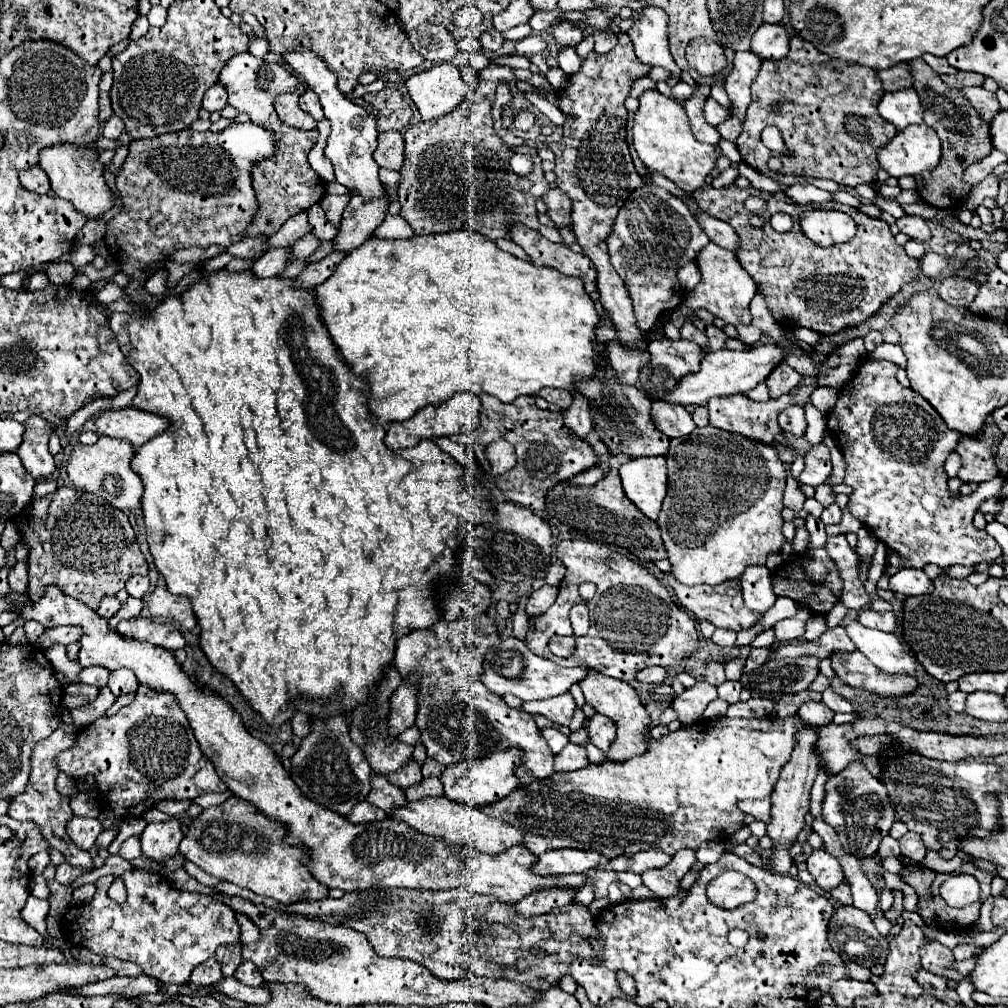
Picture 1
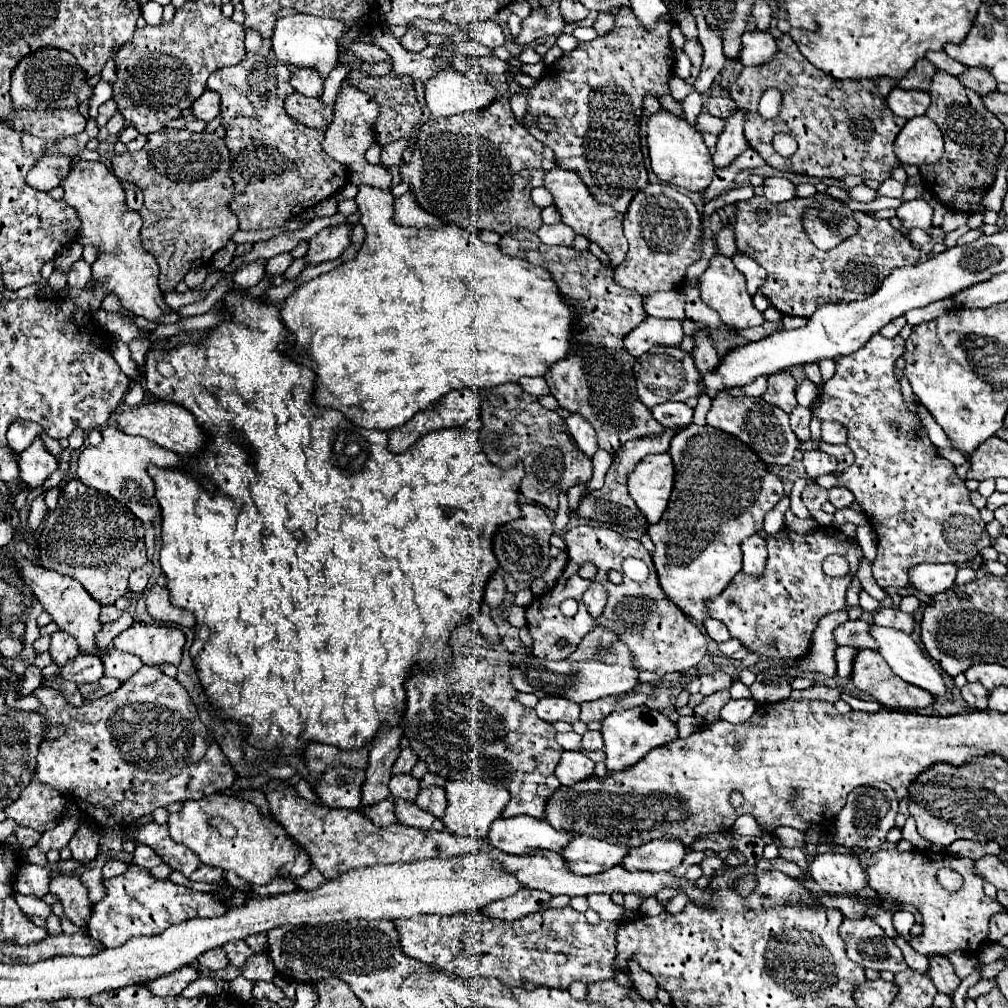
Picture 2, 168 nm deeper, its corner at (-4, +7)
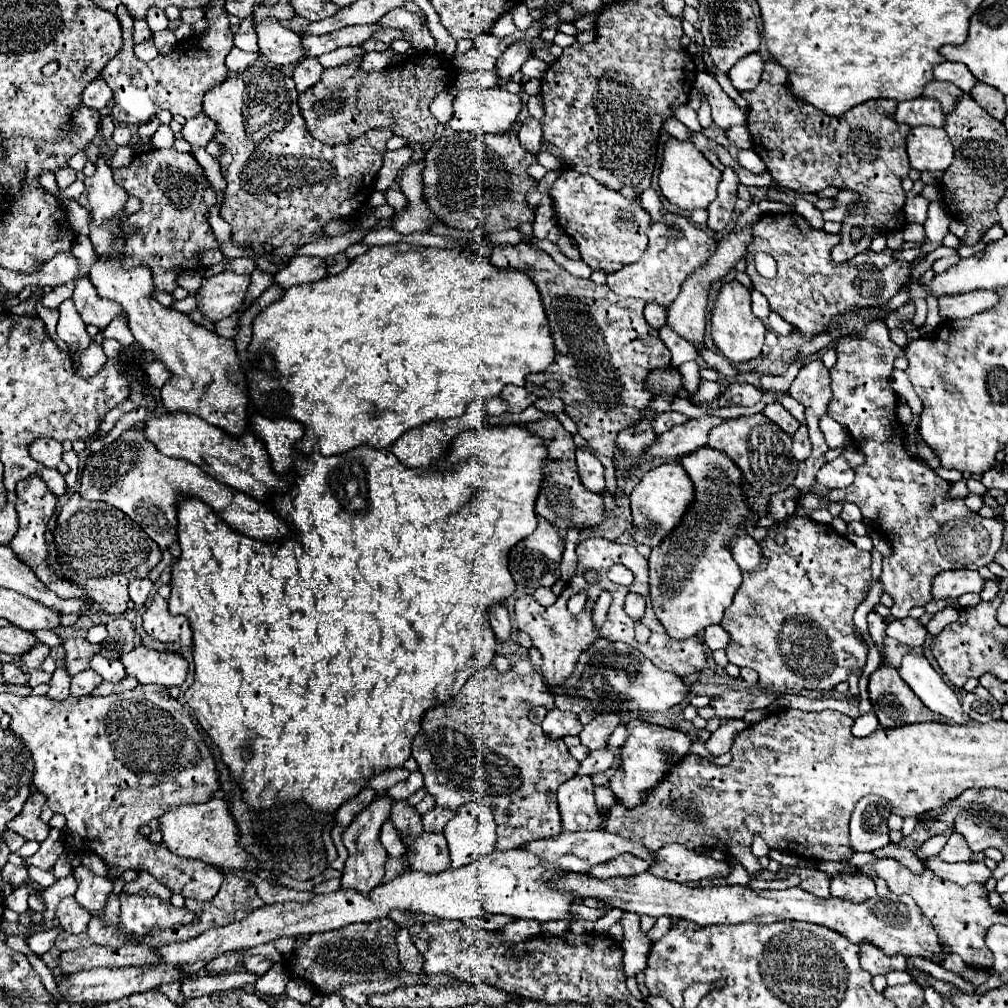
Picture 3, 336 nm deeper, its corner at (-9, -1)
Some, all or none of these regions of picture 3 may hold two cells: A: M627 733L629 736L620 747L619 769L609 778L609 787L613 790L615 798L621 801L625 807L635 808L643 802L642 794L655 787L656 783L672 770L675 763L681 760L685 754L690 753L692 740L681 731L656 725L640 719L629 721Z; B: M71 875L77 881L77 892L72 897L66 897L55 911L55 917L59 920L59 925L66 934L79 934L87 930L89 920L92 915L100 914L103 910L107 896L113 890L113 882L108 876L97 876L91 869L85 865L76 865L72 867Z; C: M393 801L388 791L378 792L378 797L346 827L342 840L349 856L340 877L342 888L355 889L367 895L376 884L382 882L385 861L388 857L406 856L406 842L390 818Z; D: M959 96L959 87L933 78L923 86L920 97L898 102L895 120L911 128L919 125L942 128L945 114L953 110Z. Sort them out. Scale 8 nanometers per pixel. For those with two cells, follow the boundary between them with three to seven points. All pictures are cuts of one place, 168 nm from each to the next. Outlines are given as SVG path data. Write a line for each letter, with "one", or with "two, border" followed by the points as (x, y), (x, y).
A: one
B: two, border (74, 896), (82, 906), (92, 914)
C: two, border (389, 818), (379, 827), (379, 842), (388, 856)
D: two, border (921, 96), (933, 98), (940, 105), (944, 114)

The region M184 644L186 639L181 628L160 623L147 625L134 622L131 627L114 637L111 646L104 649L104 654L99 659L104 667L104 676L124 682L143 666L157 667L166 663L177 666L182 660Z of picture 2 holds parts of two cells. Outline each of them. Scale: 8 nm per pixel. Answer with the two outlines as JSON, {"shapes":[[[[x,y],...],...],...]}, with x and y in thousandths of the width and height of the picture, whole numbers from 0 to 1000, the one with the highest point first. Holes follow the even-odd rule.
{"shapes":[[[[133,617],[113,632],[110,641],[116,646],[139,653],[142,661],[156,662],[165,658],[174,661],[179,659],[183,639],[185,634],[180,623]]],[[[112,641],[103,644],[103,649],[98,651],[103,662],[103,671],[115,673],[118,676],[125,676],[134,666],[142,662],[139,653],[129,648],[116,646]]]]}

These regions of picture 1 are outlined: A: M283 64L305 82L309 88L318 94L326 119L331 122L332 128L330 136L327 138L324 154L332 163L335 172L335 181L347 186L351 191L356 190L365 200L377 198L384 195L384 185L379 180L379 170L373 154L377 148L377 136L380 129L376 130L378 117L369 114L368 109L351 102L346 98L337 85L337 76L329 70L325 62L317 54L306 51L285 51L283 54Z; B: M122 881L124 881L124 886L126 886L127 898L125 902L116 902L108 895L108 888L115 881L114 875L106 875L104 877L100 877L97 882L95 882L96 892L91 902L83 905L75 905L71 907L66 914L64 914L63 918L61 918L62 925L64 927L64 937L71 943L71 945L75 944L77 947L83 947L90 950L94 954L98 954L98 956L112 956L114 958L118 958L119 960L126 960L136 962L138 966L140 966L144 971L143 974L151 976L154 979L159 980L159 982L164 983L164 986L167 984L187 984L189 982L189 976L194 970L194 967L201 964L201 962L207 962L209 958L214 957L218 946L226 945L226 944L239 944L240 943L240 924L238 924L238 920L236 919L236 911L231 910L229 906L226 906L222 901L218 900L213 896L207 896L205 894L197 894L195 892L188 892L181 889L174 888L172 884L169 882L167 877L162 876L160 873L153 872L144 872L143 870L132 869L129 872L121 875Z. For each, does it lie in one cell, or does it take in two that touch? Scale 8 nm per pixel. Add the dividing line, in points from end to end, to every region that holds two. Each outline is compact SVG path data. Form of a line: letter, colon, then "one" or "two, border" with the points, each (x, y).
A: one
B: one

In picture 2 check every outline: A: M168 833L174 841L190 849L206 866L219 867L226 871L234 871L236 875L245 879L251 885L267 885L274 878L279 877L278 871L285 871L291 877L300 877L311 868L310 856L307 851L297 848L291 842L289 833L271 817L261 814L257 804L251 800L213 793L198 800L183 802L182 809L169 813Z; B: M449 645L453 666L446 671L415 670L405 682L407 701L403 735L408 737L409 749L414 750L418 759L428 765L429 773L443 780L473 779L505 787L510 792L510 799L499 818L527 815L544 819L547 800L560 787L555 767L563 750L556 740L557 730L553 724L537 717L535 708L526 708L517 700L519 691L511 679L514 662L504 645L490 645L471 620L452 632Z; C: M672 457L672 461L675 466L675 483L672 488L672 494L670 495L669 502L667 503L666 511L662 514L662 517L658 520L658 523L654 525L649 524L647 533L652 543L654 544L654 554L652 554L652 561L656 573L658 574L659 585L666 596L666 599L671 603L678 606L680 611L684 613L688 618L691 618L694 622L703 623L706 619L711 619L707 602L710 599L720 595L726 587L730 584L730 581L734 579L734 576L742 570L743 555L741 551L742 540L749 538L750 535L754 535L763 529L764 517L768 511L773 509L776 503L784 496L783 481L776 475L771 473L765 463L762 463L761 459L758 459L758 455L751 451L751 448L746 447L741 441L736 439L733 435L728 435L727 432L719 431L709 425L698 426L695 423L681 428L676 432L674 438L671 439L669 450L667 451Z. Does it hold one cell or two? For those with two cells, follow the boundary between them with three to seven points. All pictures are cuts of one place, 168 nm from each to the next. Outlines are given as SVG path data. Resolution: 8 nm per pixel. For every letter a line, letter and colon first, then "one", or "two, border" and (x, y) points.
A: one
B: one
C: one

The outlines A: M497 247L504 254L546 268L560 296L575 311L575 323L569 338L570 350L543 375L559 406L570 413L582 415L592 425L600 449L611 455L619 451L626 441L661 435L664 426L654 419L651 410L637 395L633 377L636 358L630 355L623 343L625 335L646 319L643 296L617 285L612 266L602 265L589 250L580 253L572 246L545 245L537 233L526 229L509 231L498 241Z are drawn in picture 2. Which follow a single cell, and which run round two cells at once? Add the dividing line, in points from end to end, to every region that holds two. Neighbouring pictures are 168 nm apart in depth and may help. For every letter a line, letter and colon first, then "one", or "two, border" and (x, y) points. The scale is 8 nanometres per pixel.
A: one

